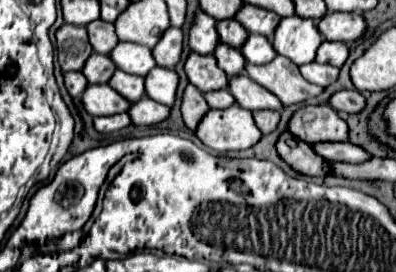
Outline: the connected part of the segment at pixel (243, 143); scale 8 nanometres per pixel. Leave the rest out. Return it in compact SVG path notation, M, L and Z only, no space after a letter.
M231 106L225 110L209 110L195 130L197 138L215 152L239 152L253 148L261 140L249 110Z

